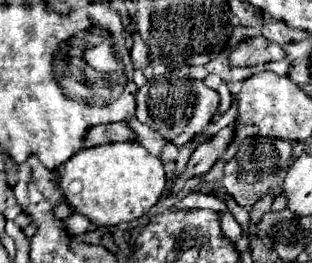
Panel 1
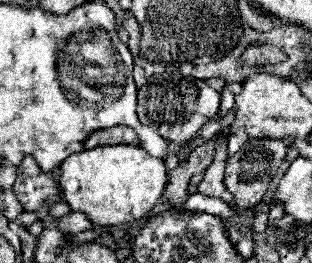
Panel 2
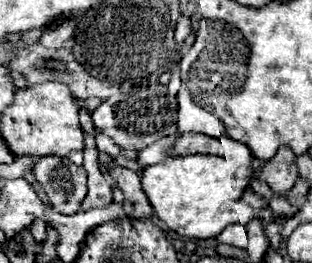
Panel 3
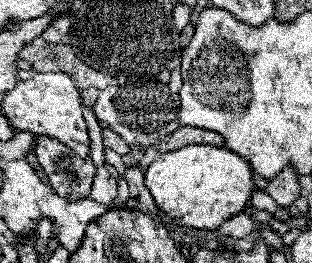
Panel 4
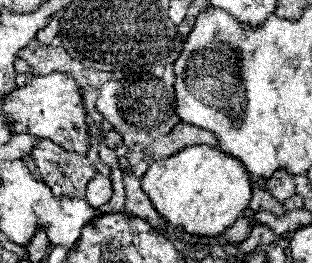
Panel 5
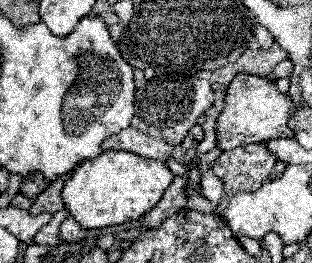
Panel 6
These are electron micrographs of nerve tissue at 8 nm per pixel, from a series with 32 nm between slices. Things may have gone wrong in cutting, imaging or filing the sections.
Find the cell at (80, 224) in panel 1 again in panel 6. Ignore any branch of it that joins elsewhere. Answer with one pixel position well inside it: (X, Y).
(70, 232)

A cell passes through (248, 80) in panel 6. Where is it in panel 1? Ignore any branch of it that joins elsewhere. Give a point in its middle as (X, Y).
(271, 105)

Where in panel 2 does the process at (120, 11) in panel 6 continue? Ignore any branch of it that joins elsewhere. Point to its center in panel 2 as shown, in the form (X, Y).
(128, 23)

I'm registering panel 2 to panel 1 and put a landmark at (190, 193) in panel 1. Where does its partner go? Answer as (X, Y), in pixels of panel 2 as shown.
(191, 193)

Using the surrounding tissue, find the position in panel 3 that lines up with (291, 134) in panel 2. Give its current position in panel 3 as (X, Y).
(27, 152)

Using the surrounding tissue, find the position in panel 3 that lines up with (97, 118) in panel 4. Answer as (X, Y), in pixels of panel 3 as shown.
(95, 126)

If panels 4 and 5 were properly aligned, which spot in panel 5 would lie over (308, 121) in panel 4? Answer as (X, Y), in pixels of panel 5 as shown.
(302, 124)

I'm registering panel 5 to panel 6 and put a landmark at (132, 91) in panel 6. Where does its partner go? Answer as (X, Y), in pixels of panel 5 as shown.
(177, 87)

